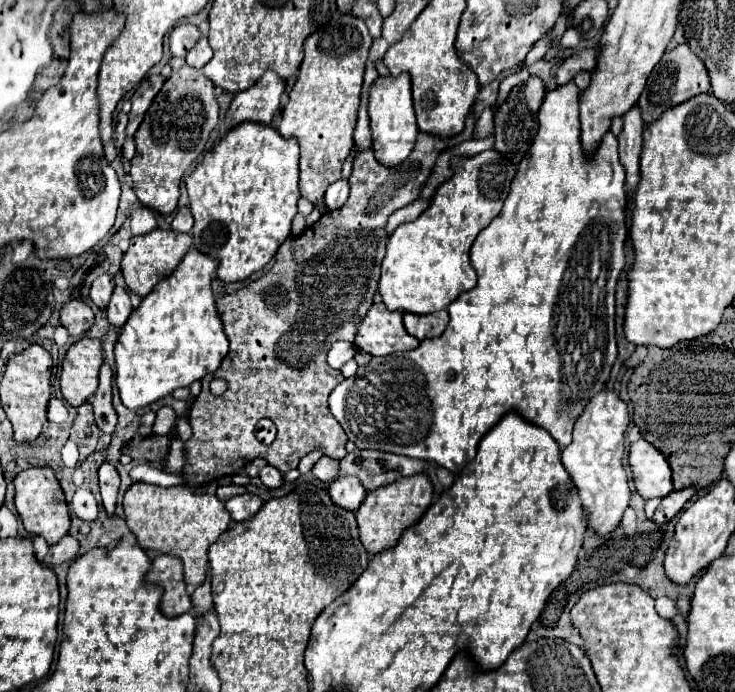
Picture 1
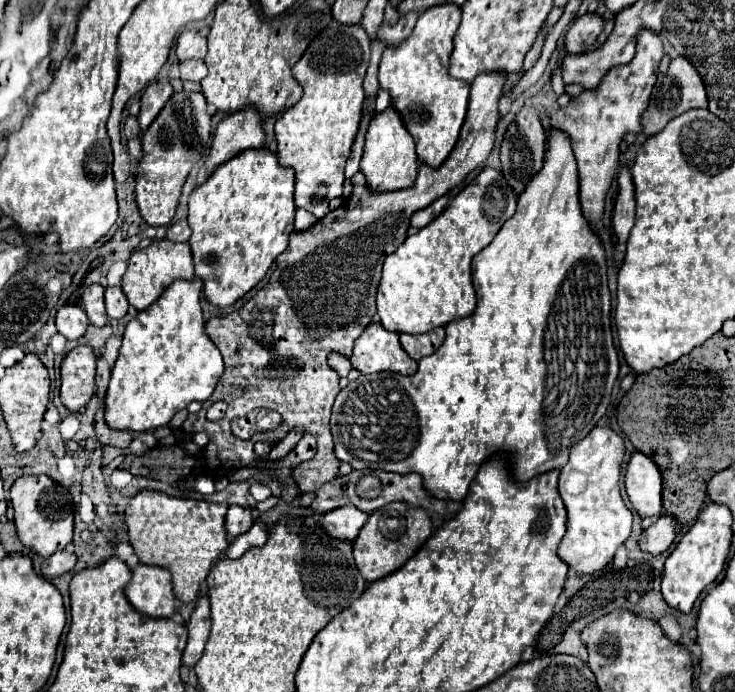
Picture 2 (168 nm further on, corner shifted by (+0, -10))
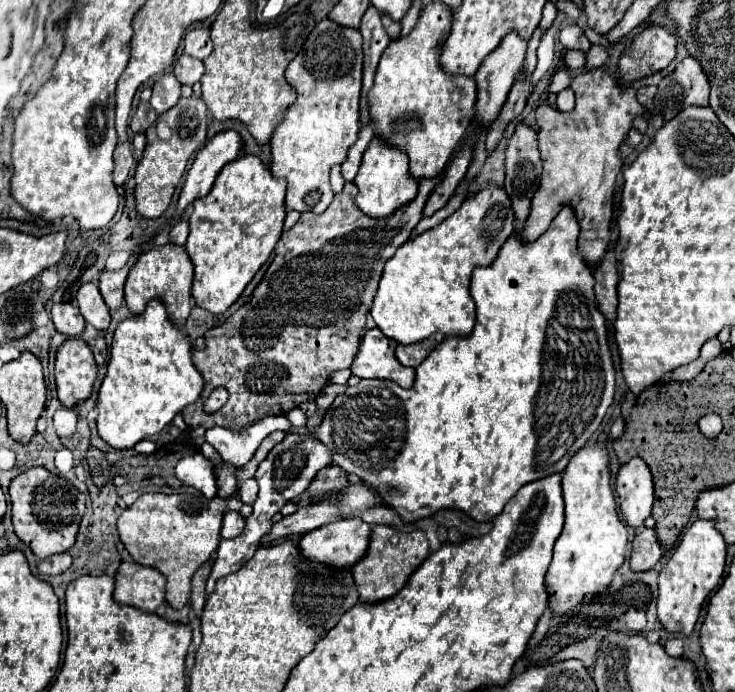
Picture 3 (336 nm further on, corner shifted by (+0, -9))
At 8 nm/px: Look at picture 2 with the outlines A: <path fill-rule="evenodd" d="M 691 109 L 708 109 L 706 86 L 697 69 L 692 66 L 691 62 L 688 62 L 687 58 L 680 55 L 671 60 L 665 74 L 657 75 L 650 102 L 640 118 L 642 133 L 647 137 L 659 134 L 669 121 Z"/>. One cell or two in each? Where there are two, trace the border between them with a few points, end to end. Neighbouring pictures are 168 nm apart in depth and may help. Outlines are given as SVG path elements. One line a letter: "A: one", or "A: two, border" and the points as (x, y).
A: one

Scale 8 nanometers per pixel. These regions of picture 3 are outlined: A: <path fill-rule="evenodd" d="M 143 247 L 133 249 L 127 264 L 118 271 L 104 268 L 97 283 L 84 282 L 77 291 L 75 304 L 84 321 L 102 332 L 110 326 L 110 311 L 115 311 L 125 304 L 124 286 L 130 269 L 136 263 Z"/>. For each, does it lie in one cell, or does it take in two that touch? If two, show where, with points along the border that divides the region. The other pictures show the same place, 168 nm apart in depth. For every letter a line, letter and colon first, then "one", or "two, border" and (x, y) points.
A: two, border (98, 284), (102, 299), (110, 310)

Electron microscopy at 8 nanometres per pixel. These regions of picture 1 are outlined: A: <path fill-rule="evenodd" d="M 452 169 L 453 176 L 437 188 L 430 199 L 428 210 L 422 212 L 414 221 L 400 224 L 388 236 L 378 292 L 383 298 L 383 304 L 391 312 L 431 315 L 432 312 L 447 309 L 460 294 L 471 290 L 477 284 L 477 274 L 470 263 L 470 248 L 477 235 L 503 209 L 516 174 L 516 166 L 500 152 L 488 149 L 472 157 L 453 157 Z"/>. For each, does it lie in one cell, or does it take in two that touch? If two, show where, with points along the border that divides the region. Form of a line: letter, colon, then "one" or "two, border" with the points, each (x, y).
A: one

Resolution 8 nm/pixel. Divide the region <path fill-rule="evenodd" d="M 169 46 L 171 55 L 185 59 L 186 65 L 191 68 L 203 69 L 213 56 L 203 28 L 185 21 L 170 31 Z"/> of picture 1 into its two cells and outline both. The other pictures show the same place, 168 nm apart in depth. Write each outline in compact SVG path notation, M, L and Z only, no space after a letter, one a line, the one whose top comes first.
M185 21L178 23L172 28L169 35L171 55L185 59L189 50L199 43L203 33L203 28L198 28Z
M203 33L201 39L199 39L199 43L194 48L191 48L185 56L185 62L191 68L203 69L203 66L211 60L212 56L213 50L209 47L209 42L207 41L205 33Z

